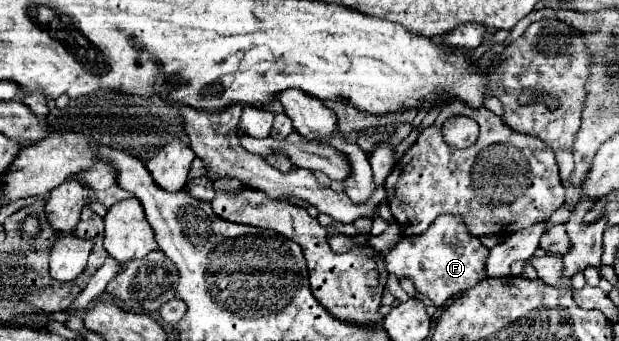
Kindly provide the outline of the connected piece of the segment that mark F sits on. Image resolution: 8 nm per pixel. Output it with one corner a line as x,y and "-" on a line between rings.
440,215
422,235
402,237
402,241
386,255
386,269
398,279
410,279
418,293
426,295
436,307
442,307
450,297
486,279
486,257
488,249
478,237
468,233
460,215

